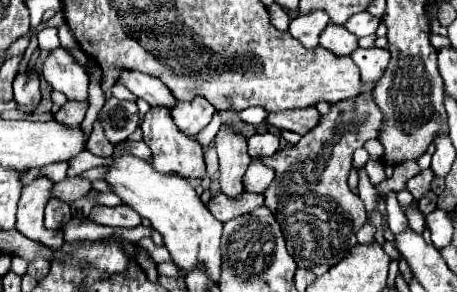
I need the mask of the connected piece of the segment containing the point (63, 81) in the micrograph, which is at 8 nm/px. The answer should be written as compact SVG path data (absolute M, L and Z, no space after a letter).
M64 48L50 52L42 66L42 76L54 86L54 90L64 92L68 100L88 102L88 76Z

